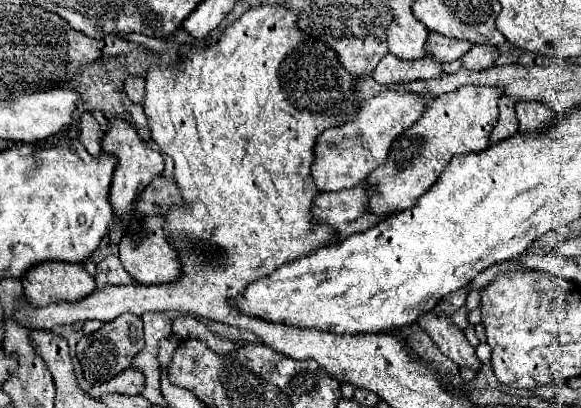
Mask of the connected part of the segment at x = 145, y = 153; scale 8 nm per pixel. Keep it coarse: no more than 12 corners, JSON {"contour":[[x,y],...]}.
{"contour":[[120,118],[102,150],[118,158],[110,202],[128,228],[136,196],[164,170],[160,152]]}

